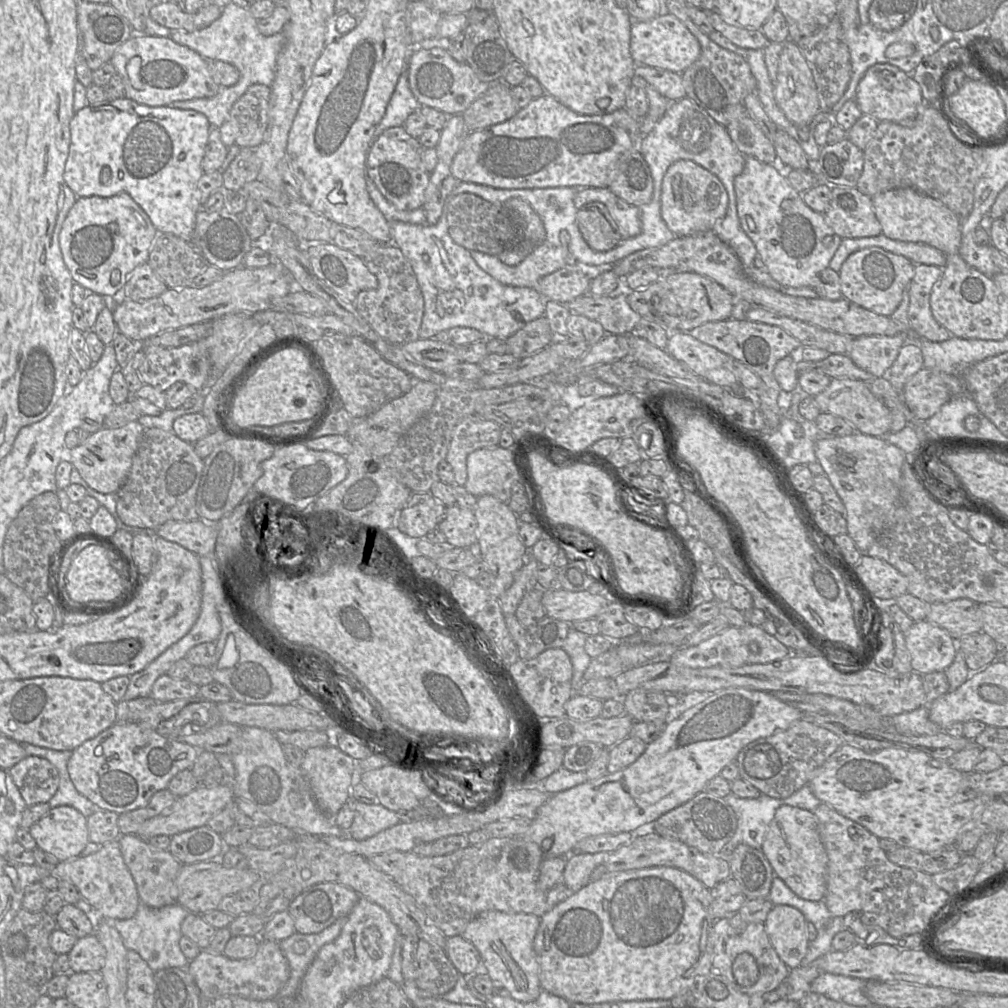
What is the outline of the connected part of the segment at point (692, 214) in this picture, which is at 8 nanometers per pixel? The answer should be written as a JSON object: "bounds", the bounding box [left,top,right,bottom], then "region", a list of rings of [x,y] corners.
{"bounds":[660,160,728,237],"region":[[[677,160],[664,174],[660,196],[661,217],[676,237],[711,231],[715,222],[723,218],[728,207],[728,195],[718,177],[691,160]]]}

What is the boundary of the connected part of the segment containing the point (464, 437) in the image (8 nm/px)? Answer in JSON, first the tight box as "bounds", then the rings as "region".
{"bounds":[445,414,501,486],"region":[[[474,414],[464,417],[455,426],[445,460],[453,469],[456,484],[464,486],[467,481],[468,455],[480,448],[496,447],[501,430],[496,422]]]}

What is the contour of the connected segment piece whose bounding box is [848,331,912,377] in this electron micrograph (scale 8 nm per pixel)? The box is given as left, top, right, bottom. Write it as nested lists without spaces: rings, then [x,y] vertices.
[[[904,331],[894,336],[856,337],[848,355],[855,365],[872,376],[885,377],[910,332]]]

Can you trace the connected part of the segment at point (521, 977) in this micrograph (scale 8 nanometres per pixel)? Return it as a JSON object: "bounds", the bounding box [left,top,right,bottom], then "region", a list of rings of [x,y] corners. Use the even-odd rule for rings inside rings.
{"bounds":[461,910,540,1002],"region":[[[490,910],[480,913],[466,926],[461,936],[479,951],[482,964],[495,988],[506,989],[520,1002],[535,1001],[540,994],[540,965],[534,951],[534,938],[540,925],[540,917],[525,913],[506,913]]]}

